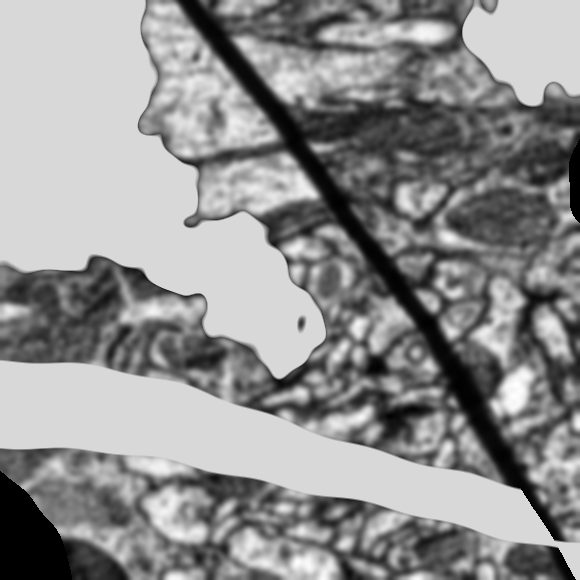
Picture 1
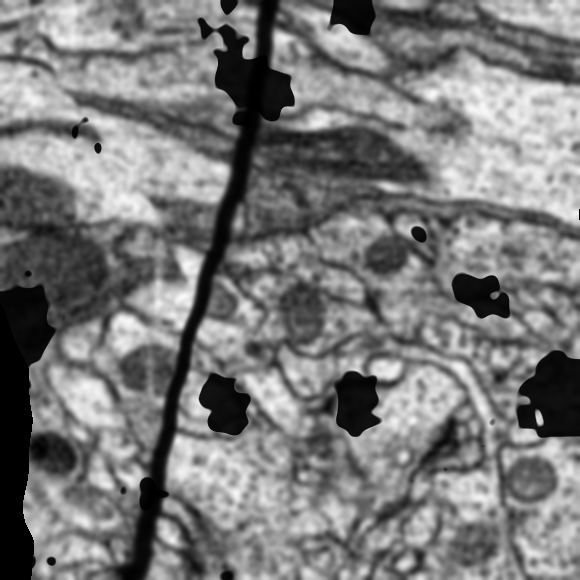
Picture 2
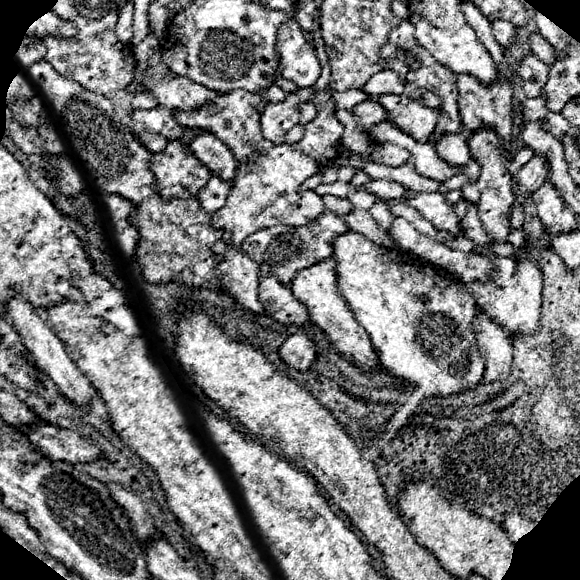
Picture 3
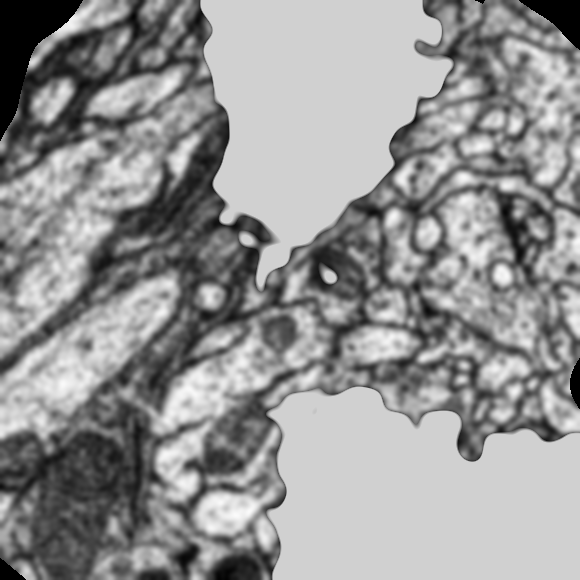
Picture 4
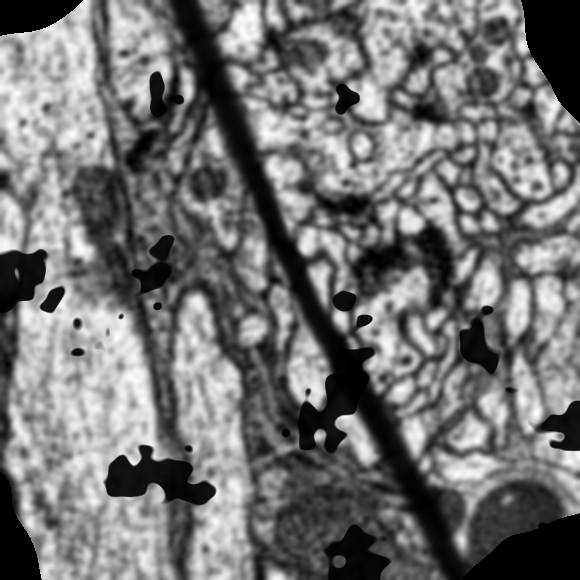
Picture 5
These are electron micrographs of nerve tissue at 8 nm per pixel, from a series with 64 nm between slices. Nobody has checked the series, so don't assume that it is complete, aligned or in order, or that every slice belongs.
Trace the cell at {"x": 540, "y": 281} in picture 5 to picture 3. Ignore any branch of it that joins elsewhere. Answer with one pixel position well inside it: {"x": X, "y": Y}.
{"x": 558, "y": 125}

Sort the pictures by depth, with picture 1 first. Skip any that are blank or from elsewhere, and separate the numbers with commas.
1, 3, 5, 4, 2

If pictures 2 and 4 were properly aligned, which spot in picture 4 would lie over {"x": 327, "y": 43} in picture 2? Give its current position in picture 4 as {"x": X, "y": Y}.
{"x": 118, "y": 114}

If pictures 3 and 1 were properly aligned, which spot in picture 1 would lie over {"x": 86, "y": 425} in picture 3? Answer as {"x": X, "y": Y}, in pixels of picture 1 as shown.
{"x": 275, "y": 18}

